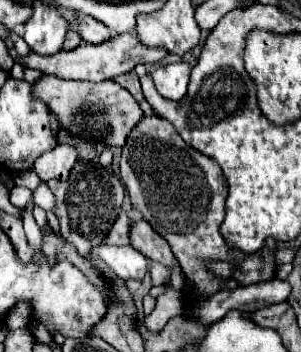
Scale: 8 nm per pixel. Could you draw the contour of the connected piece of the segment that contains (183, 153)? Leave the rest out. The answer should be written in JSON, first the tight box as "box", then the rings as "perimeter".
{"box":[119,116,277,300],"perimeter":[[[143,116],[127,136],[119,168],[121,182],[129,190],[133,208],[169,242],[175,258],[181,262],[187,280],[193,284],[193,294],[189,300],[207,298],[223,284],[219,276],[205,270],[205,258],[239,264],[239,272],[235,272],[233,278],[243,286],[275,278],[273,252],[277,248],[273,240],[269,240],[261,252],[251,256],[231,250],[223,242],[219,226],[225,218],[225,176],[215,160],[187,146],[167,120],[159,116]]]}

